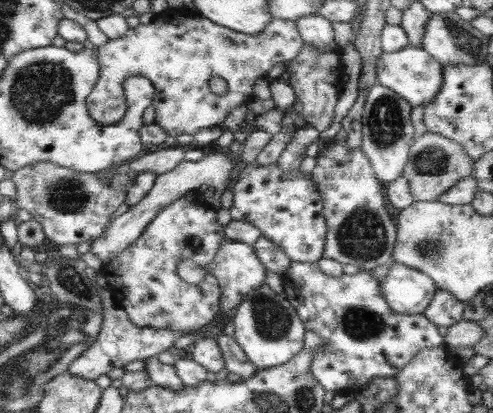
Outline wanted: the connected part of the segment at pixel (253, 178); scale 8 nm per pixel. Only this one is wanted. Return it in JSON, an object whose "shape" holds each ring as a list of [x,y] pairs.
{"shape":[[[254,162],[241,172],[233,192],[233,220],[256,225],[262,236],[276,243],[291,261],[317,263],[323,258],[327,235],[324,203],[310,173],[304,173],[300,169],[284,173],[278,163],[258,165]]]}

